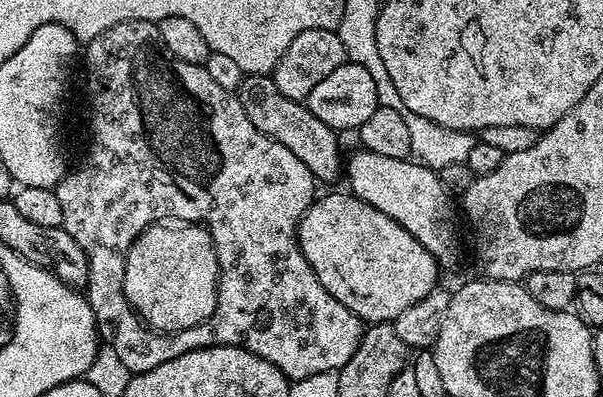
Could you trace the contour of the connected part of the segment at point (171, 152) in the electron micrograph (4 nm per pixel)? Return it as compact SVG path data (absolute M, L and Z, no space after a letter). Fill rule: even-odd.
M132 19L123 21L119 25L110 25L101 30L99 37L88 40L83 47L83 59L85 55L85 99L89 102L89 148L81 159L77 168L66 170L63 178L56 185L56 193L59 197L59 205L63 209L63 221L61 226L83 249L83 253L89 262L89 281L87 284L87 298L91 305L91 313L95 317L98 336L109 338L108 347L116 349L117 335L112 332L117 326L117 283L124 283L124 263L134 241L141 233L153 224L162 221L180 221L182 224L200 224L209 231L214 241L215 253L218 257L218 301L217 308L211 313L205 323L201 323L201 331L189 331L189 335L181 335L181 343L165 343L165 351L173 355L173 351L181 351L181 347L189 347L193 351L193 343L206 343L209 347L242 347L259 357L263 361L271 361L275 369L279 369L290 381L306 379L319 373L328 371L337 373L341 367L351 360L355 351L359 348L361 334L363 332L363 321L347 305L335 301L327 289L315 277L315 269L303 257L301 246L297 240L297 230L301 224L302 217L313 203L315 192L315 180L313 174L291 153L291 149L283 149L279 141L259 133L255 125L251 125L247 113L243 113L243 105L237 100L236 94L223 85L218 85L207 73L204 65L187 65L187 61L179 61L163 45L159 37L159 29L156 22L147 19Z

